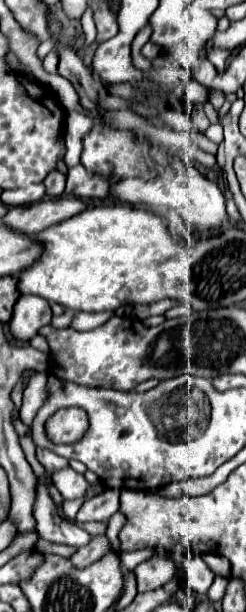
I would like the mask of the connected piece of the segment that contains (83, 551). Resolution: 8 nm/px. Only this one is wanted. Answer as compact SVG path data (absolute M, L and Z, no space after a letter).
M94 536L88 546L82 546L78 552L74 552L68 562L72 568L88 568L92 562L98 562L108 552L108 540L106 536Z

